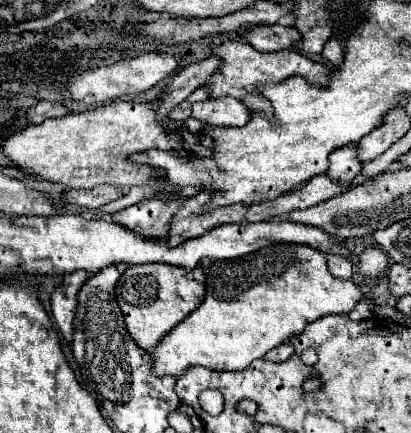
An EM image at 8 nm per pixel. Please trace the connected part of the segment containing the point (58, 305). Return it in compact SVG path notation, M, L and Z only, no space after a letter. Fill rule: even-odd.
M85 271L65 275L63 283L51 295L53 317L59 325L59 331L63 333L65 341L69 341L69 343L71 343L71 337L73 337L73 315L75 315L75 305L77 305L77 293L79 293L83 281L87 281L89 275L91 273L85 273Z

